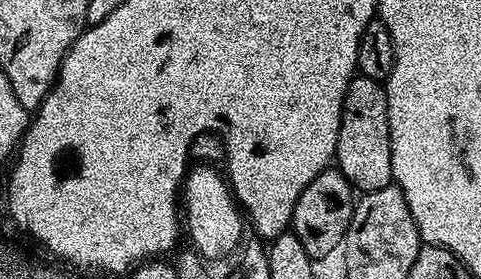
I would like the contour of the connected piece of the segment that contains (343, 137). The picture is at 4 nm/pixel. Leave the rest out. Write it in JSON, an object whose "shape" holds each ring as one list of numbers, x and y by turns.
{"shape":[[360,75,354,76,349,82,343,99,335,165,348,179,354,190,361,195,379,191,383,187,394,184,391,171,391,135,387,119,387,95,382,82]]}

